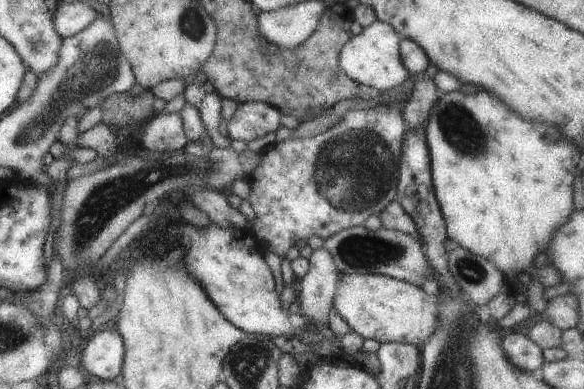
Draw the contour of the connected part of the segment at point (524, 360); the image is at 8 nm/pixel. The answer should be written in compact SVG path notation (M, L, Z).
M521 332L508 333L502 341L500 346L504 351L504 355L508 357L508 361L528 373L537 373L539 368L543 365L541 349L535 345L527 335Z

